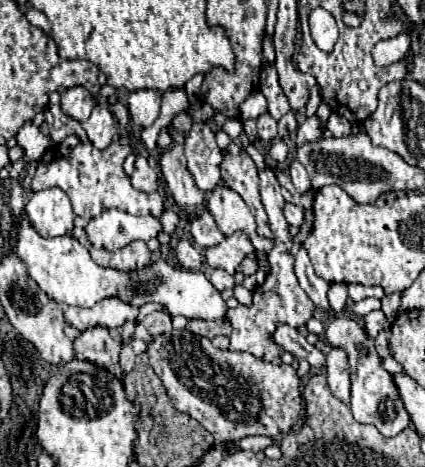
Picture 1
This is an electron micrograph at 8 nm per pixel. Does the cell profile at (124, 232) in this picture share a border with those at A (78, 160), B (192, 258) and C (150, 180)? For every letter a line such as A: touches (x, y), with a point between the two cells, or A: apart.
A: touches (125, 211)
B: apart
C: apart

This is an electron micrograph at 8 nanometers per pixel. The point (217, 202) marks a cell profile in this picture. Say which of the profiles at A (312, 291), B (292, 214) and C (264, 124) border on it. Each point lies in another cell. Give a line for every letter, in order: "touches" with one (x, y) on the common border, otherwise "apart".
A: apart
B: apart
C: apart

